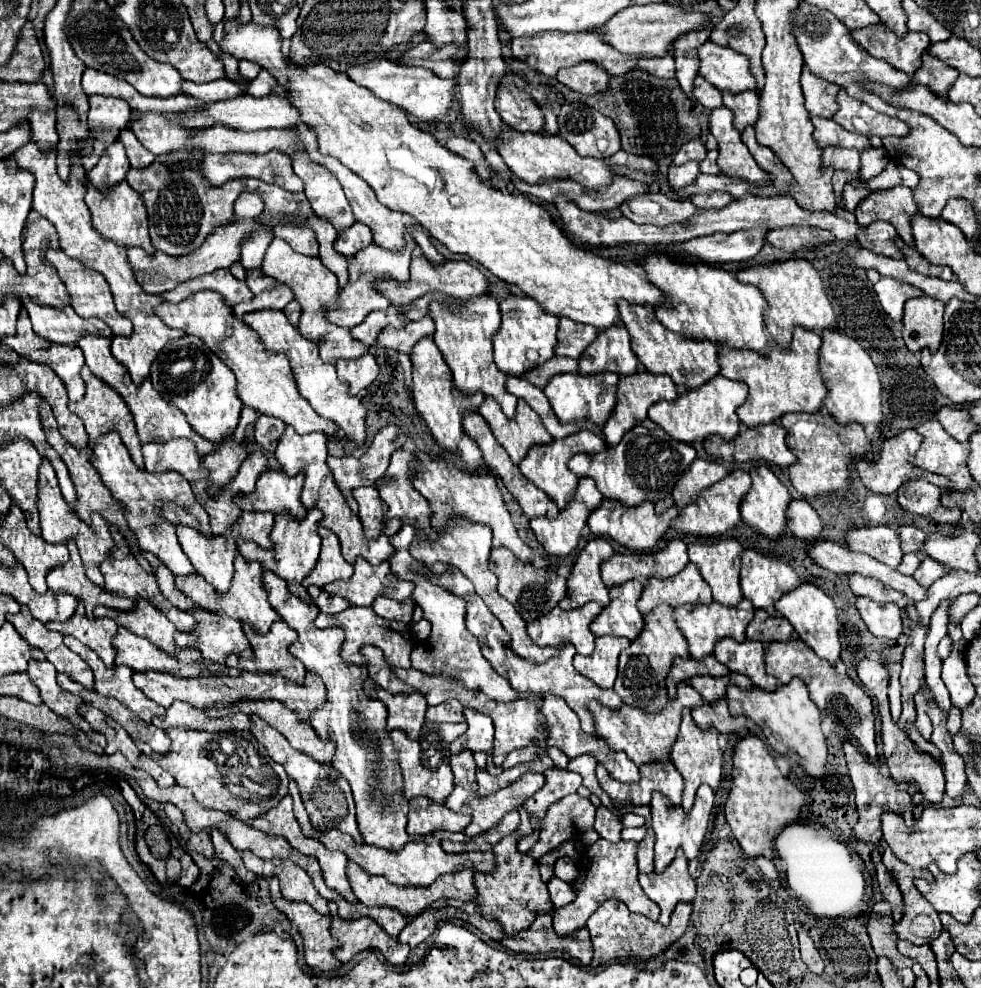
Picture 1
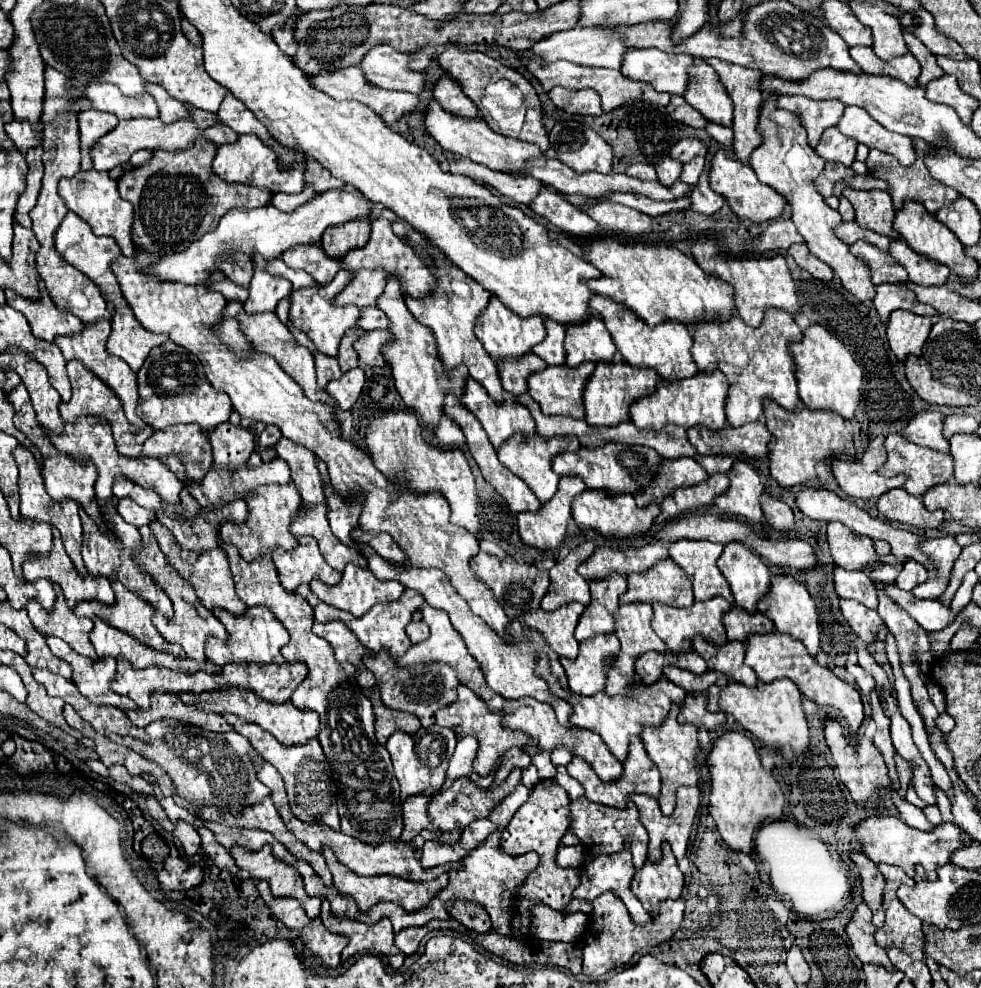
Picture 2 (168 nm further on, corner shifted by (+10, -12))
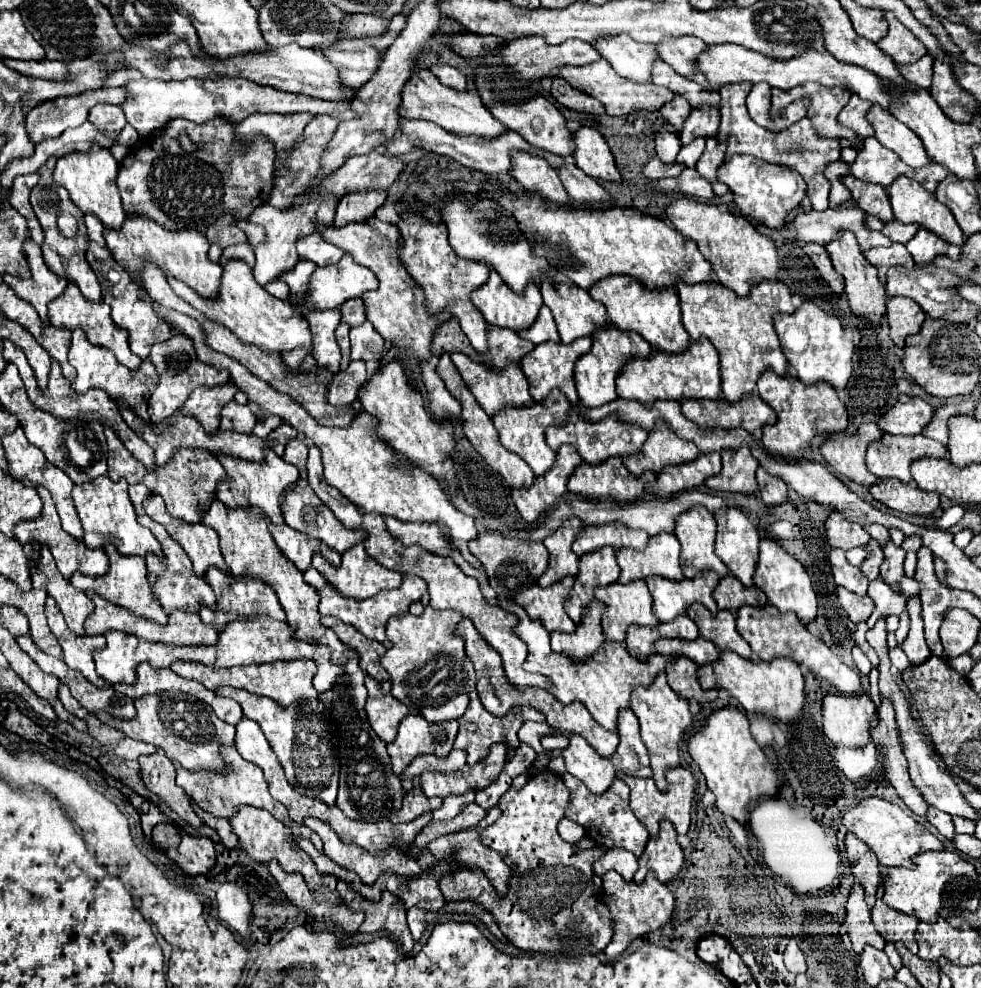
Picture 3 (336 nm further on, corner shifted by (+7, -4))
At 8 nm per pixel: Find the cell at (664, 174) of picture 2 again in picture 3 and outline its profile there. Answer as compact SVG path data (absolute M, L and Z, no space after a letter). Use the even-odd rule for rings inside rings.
M661 129L661 133L657 133L657 139L655 139L655 149L657 149L657 157L663 163L675 163L675 157L681 149L681 141L677 133L669 129Z

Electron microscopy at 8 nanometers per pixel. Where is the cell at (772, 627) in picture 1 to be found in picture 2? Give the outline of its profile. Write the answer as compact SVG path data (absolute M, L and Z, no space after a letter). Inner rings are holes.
M732 607L732 611L724 615L724 627L728 633L728 641L742 641L742 643L752 633L766 635L766 633L774 631L774 623L766 615L762 615L762 613L750 615L738 607Z

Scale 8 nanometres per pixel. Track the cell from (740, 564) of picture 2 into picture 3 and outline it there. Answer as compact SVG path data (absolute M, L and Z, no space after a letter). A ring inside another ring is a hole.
M741 507L721 509L715 517L715 553L729 571L745 585L753 585L753 571L759 557L759 529Z

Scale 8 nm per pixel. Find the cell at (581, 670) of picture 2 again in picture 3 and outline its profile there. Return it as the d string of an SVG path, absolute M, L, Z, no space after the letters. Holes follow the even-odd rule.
M593 601L589 609L585 609L585 617L581 625L573 633L551 633L551 649L557 653L565 653L573 661L583 661L591 653L595 653L605 637L601 631L601 613L605 605L601 601Z

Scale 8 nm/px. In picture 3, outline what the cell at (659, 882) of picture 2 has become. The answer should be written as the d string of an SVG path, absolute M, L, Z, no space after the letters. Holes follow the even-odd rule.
M663 819L663 821L661 821L659 835L657 835L657 837L651 837L651 839L647 841L645 851L643 851L643 855L639 857L639 873L643 873L643 877L645 877L647 871L655 871L655 873L657 873L657 879L659 879L661 883L667 883L667 881L671 881L671 879L679 873L681 865L683 865L683 849L681 849L679 843L677 843L677 833L675 833L675 829L673 829L673 823L671 823L669 819Z

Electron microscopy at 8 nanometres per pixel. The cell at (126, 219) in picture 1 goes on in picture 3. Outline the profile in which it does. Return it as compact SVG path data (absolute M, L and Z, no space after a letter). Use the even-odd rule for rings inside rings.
M93 149L93 153L67 153L57 159L53 179L63 185L69 191L71 201L83 211L83 213L95 213L105 227L119 229L125 221L125 211L121 205L121 195L115 185L119 171L119 163L111 157L109 149Z

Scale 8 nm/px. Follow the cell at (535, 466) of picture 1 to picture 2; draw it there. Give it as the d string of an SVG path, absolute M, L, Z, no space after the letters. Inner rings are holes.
M516 435L516 437L510 437L510 441L506 441L498 449L498 459L502 465L506 465L516 477L520 477L536 493L540 503L546 503L558 491L558 475L552 471L552 459L558 453L574 453L574 451L578 451L578 447L580 447L580 443L574 435L552 437L552 439L544 439L540 435L528 435L528 437Z

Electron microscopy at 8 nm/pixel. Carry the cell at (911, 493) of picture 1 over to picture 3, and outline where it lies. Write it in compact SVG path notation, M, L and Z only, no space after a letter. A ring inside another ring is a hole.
M881 479L877 485L869 487L873 499L889 509L903 511L909 515L929 515L939 507L937 493L925 493L911 483L901 483L897 479Z

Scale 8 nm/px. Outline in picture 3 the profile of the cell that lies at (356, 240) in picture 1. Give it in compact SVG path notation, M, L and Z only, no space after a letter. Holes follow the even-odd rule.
M365 189L365 193L347 193L341 197L335 213L335 227L373 217L375 209L387 199L387 189Z

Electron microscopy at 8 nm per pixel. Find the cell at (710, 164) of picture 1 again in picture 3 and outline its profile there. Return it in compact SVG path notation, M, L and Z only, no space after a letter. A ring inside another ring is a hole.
M699 137L697 141L693 141L689 145L683 145L683 149L677 155L677 161L683 163L683 165L687 165L687 167L695 167L695 163L703 155L703 151L705 151L705 137L703 139Z

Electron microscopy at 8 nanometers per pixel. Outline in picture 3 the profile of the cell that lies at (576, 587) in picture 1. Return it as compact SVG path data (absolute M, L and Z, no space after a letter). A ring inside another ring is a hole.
M569 517L569 521L565 521L565 525L561 525L559 531L555 531L543 541L549 551L549 567L537 581L541 587L549 587L567 575L577 575L579 557L573 553L571 543L575 541L581 529L581 521L577 521L577 517Z

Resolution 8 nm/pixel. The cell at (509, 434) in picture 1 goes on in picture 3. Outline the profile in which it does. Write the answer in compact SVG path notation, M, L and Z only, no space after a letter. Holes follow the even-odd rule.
M451 353L451 359L453 359L455 367L459 369L463 381L467 383L467 387L475 395L477 403L483 407L483 411L487 415L495 415L499 409L509 407L509 405L511 407L529 407L529 405L533 405L533 397L529 395L529 383L527 383L519 365L509 365L509 369L501 369L501 373L497 373L497 369L487 367L483 363L475 363L463 353Z

